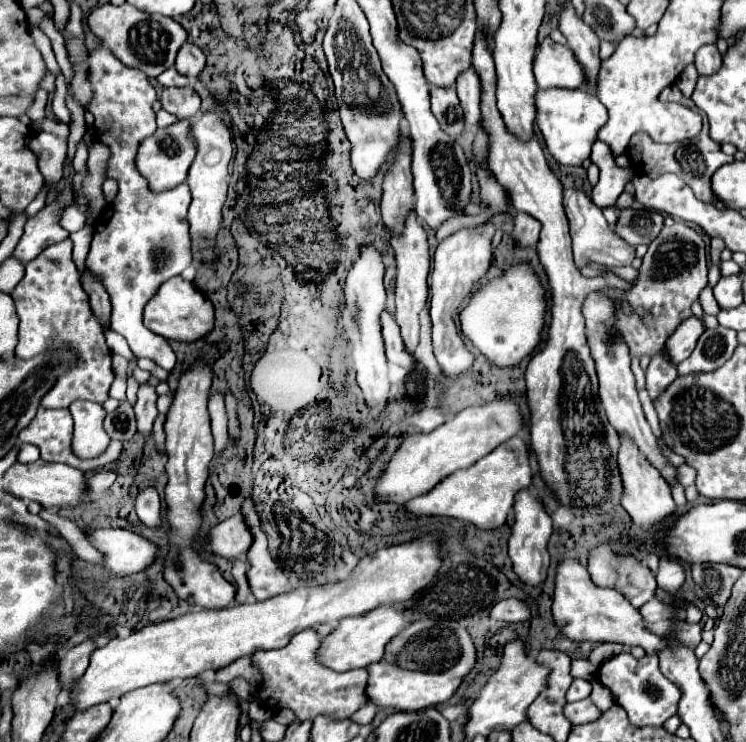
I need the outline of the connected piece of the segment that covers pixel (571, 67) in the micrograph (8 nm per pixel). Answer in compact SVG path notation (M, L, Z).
M546 38L538 44L534 58L534 76L542 90L546 88L584 88L586 74L568 46Z

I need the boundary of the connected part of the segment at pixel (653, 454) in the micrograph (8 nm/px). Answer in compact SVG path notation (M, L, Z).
M600 292L588 294L588 298L584 302L586 336L588 336L588 346L592 350L592 358L596 360L602 406L606 410L608 422L622 436L630 438L636 444L636 448L646 456L646 460L672 486L674 482L678 482L678 470L662 454L662 450L658 448L656 436L652 434L650 424L646 422L646 416L644 416L644 410L642 410L642 404L640 404L640 398L638 398L638 392L636 392L636 380L634 380L634 374L630 370L630 354L628 354L628 348L624 346L624 342L612 342L612 338L608 338L608 322L612 322L612 316L610 314L612 314L612 302L608 302L608 298L604 298L604 294L600 294Z

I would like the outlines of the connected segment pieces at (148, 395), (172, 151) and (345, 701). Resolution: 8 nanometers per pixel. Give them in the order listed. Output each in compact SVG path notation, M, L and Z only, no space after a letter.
M148 382L140 384L138 388L138 400L134 404L134 412L136 412L136 420L138 420L138 432L150 436L152 434L152 424L158 416L158 410L156 410L156 390L154 386L150 386Z
M176 120L166 128L158 128L152 136L142 140L136 156L136 166L144 178L148 178L152 190L170 190L186 180L190 164L196 156L196 142L192 138L192 122L190 120Z
M304 630L280 650L256 652L252 660L264 672L264 682L260 686L262 704L272 708L274 712L280 708L290 708L294 710L298 720L314 720L318 714L328 714L332 718L350 718L356 710L366 706L370 702L366 696L368 670L358 668L350 672L334 672L318 660L318 650L320 638L316 630Z

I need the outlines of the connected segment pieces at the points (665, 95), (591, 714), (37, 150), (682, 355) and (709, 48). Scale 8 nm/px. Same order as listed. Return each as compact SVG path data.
M676 84L668 86L668 88L660 94L660 100L676 100L676 102L680 102L680 104L688 106L688 108L690 108L690 104L694 104L690 98L686 98L686 96L680 92L680 88L678 88Z
M590 698L586 700L578 700L574 704L566 704L564 706L564 716L576 726L576 724L584 724L584 722L592 722L600 716L602 712L594 706L594 702Z
M40 132L30 142L32 152L38 156L38 168L48 182L58 182L62 178L64 158L66 158L66 140L56 134Z
M692 316L692 318L688 318L688 322L682 322L676 328L676 334L672 334L672 338L668 338L668 342L664 346L668 360L672 364L680 364L682 360L686 360L692 354L696 340L700 338L702 332L704 332L704 324L700 318Z
M706 44L696 52L696 68L700 76L714 74L722 64L722 56L716 48L716 44Z

